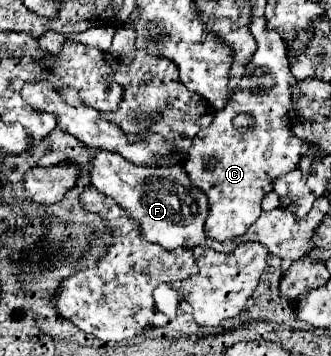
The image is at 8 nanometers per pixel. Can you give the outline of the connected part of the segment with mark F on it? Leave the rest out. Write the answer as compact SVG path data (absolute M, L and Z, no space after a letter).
M93 150L93 158L87 162L87 172L91 184L101 194L113 198L133 218L133 222L141 226L141 234L145 234L145 240L149 242L161 244L167 250L207 246L217 252L229 252L237 246L237 240L215 242L205 236L205 194L193 186L189 174L179 164L169 168L135 166L133 162L117 154L109 154L107 150Z

